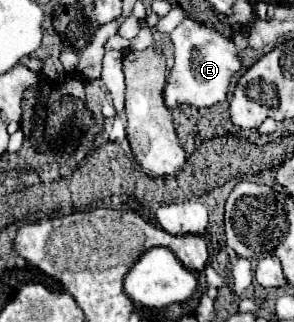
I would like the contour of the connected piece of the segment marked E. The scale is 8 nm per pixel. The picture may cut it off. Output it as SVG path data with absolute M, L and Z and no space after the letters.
M188 17L171 31L169 37L175 45L175 67L165 89L167 107L181 103L187 103L191 107L213 107L225 101L229 81L233 73L241 69L235 43L231 39L221 37L215 29L207 29L205 25L195 23Z

